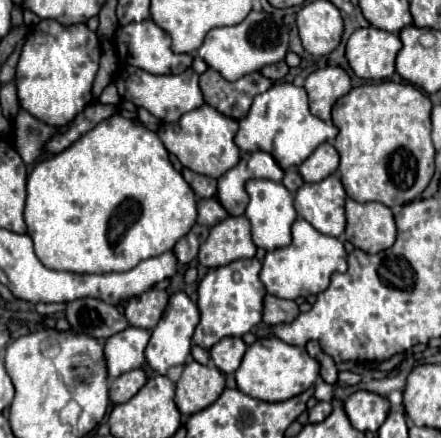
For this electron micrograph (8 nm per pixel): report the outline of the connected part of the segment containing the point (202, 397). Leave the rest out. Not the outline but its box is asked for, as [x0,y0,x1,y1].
[176,361,224,415]

